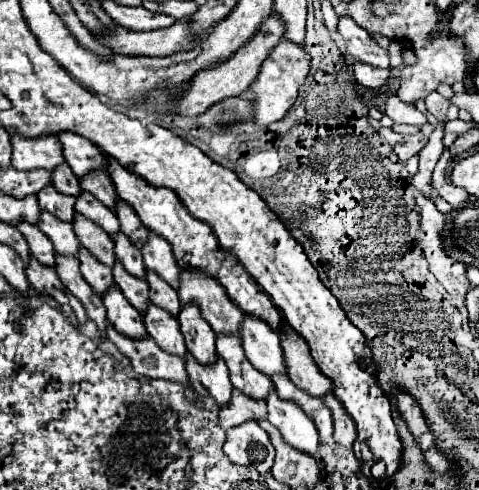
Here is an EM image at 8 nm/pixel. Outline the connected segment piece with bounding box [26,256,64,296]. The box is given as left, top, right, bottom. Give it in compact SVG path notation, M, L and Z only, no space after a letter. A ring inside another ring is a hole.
M30 256L26 264L26 278L36 288L36 292L46 292L52 296L56 290L64 290L64 284L60 282L56 268L42 266L34 256Z

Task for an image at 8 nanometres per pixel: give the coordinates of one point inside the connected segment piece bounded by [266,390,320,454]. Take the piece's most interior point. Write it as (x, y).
(298, 430)

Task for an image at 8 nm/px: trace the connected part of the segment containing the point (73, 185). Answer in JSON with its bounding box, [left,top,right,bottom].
[52,164,82,196]

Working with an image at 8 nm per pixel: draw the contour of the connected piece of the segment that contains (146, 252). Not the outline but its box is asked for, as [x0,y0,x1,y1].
[142,232,180,288]

